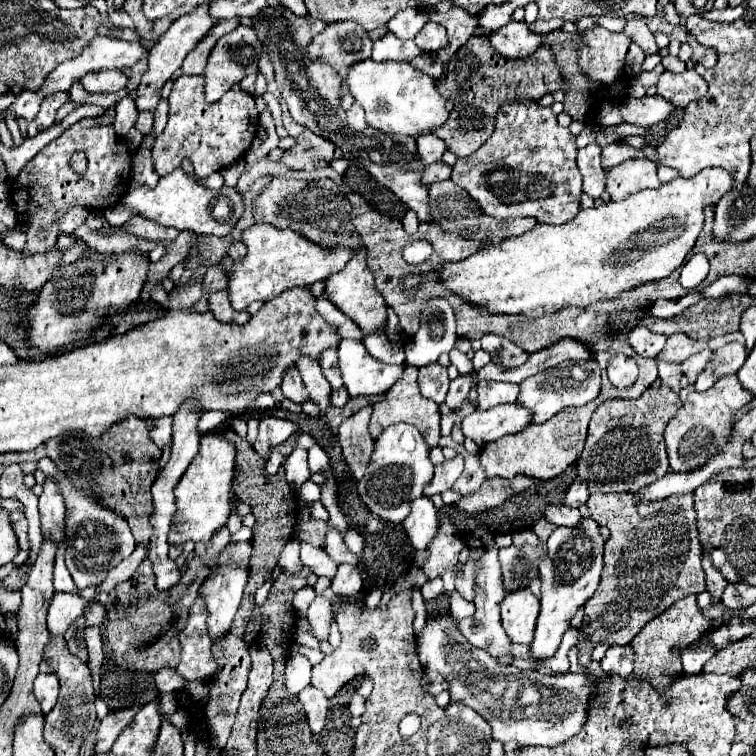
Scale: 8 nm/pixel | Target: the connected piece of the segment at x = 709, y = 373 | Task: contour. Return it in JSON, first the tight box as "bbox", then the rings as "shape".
{"bbox":[694,342,748,392],"shape":[[[730,342],[722,348],[718,348],[714,354],[712,354],[712,360],[708,362],[706,370],[698,376],[694,388],[698,392],[704,392],[708,390],[720,376],[724,374],[736,374],[738,368],[744,364],[748,352],[746,348],[740,344],[740,342]]]}

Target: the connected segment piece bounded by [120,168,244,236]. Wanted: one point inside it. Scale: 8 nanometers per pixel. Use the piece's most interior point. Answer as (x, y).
(176, 200)

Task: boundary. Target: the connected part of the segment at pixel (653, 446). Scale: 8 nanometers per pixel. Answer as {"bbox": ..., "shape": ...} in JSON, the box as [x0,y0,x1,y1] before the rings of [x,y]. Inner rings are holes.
{"bbox":[576,386,682,494],"shape":[[[668,386],[648,388],[640,398],[608,398],[592,414],[584,452],[576,460],[576,476],[588,486],[590,494],[636,492],[660,480],[668,472],[664,428],[680,410],[682,402]]]}

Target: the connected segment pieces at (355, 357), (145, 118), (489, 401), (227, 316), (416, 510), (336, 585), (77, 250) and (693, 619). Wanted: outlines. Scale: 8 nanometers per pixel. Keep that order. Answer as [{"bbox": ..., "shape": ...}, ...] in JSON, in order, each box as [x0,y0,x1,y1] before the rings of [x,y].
[{"bbox":[338,340,404,396],"shape":[[[342,340],[338,346],[340,372],[350,396],[384,394],[402,376],[404,366],[384,364],[370,356],[360,340]]]},{"bbox":[134,112,154,136],"shape":[[[140,112],[134,128],[146,136],[146,134],[150,134],[150,130],[152,130],[152,120],[154,120],[154,114],[152,114],[152,112]]]},{"bbox":[476,380,520,410],"shape":[[[482,380],[482,382],[478,382],[476,390],[478,390],[478,410],[488,410],[488,408],[498,406],[498,404],[514,402],[518,398],[520,386],[512,384],[512,382]]]},{"bbox":[210,290,240,324],"shape":[[[220,290],[220,292],[214,292],[214,294],[210,296],[210,310],[212,310],[214,318],[220,320],[220,322],[236,322],[236,324],[240,324],[240,322],[236,320],[238,314],[232,310],[230,302],[224,300],[224,294],[226,294],[226,292]]]},{"bbox":[402,496,438,550],"shape":[[[420,496],[412,502],[412,512],[408,514],[408,518],[402,522],[406,536],[410,540],[410,544],[416,550],[426,550],[428,544],[432,542],[432,538],[436,536],[438,530],[438,518],[436,518],[436,508],[430,502],[430,498]]]},{"bbox":[332,564,362,596],"shape":[[[350,564],[338,566],[338,572],[332,578],[332,592],[340,596],[350,596],[360,590],[362,590],[362,578],[360,578],[358,568]]]},{"bbox":[62,240,86,264],"shape":[[[80,240],[80,244],[74,244],[74,248],[68,248],[68,250],[66,250],[66,254],[62,256],[62,262],[64,262],[64,264],[68,264],[68,262],[78,260],[78,258],[82,256],[82,252],[84,252],[84,246],[86,246],[86,242],[84,242],[84,240]]]},{"bbox":[632,596,712,690],"shape":[[[686,596],[684,600],[672,604],[672,608],[664,610],[656,620],[652,620],[652,624],[648,624],[648,628],[644,628],[644,632],[640,632],[640,636],[636,636],[636,640],[632,640],[634,672],[638,672],[638,676],[642,678],[648,678],[650,684],[654,684],[658,690],[664,690],[668,682],[666,678],[682,674],[682,662],[676,646],[686,646],[696,638],[702,638],[710,630],[710,626],[712,618],[702,614],[696,604],[696,596]]]}]

